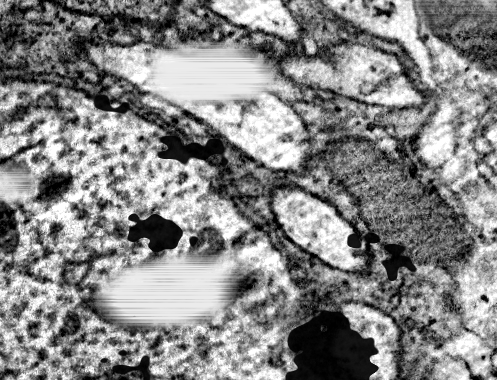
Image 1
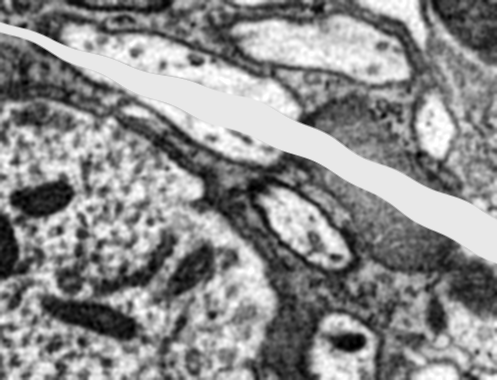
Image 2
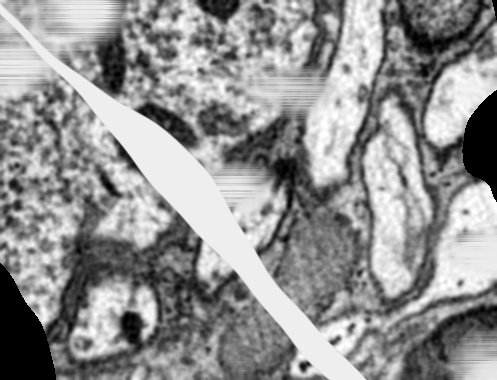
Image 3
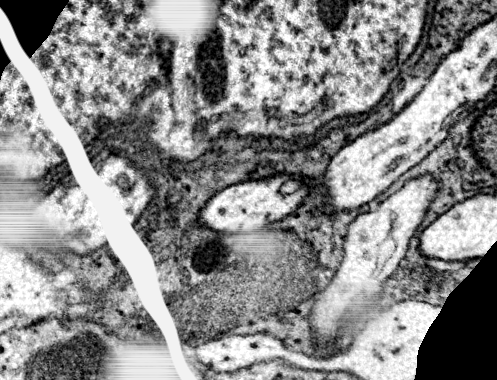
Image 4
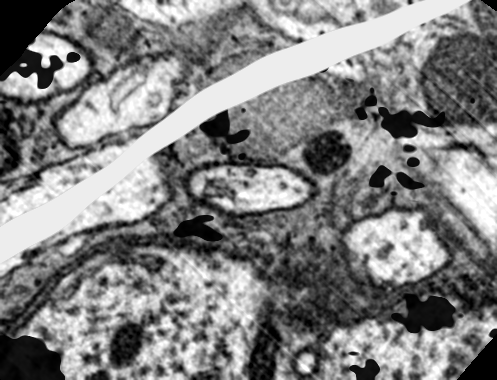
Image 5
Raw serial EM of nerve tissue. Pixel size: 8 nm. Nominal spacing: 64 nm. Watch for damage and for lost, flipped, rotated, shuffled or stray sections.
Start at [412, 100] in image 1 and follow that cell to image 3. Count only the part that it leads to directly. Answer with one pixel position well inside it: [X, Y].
[403, 212]

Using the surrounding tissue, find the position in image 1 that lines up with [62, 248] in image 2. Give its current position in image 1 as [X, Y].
[66, 240]

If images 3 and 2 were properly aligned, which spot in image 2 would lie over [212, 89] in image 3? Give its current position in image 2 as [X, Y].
[147, 227]

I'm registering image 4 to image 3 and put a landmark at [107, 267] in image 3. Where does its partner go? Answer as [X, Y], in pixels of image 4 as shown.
[115, 166]

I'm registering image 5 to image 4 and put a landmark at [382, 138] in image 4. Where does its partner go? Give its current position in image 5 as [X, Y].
[114, 207]

